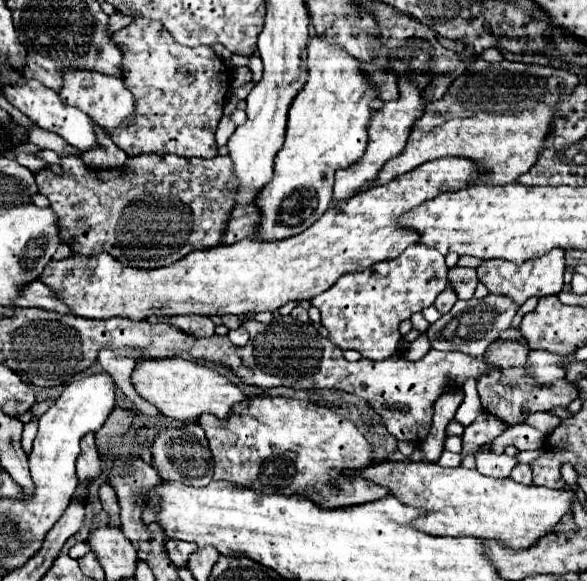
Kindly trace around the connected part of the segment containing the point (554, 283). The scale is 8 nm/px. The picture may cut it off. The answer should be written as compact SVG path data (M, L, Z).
M552 249L548 255L526 261L522 265L502 261L502 259L492 259L492 261L482 261L480 267L476 267L478 281L488 287L490 293L502 295L502 297L512 297L516 305L522 305L528 297L544 297L544 295L558 295L564 287L564 251L562 249Z

